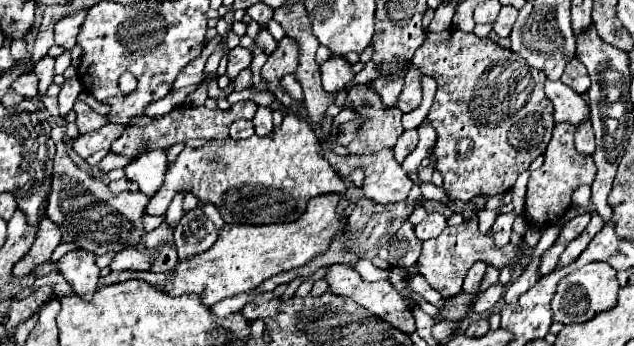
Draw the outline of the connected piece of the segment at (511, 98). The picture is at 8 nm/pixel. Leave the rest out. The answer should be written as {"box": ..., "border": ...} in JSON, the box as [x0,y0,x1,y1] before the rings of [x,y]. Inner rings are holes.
{"box":[411,29,555,201],"border":[[[445,29],[439,33],[427,31],[423,45],[411,59],[411,65],[437,81],[437,95],[427,119],[437,131],[437,143],[433,147],[433,155],[437,159],[435,167],[443,175],[443,187],[449,197],[471,201],[477,195],[505,193],[513,187],[517,177],[529,169],[531,161],[543,155],[555,127],[553,105],[543,93],[547,77],[543,71],[533,69],[519,59],[515,51],[497,47],[489,37],[481,39],[459,29]]]}

